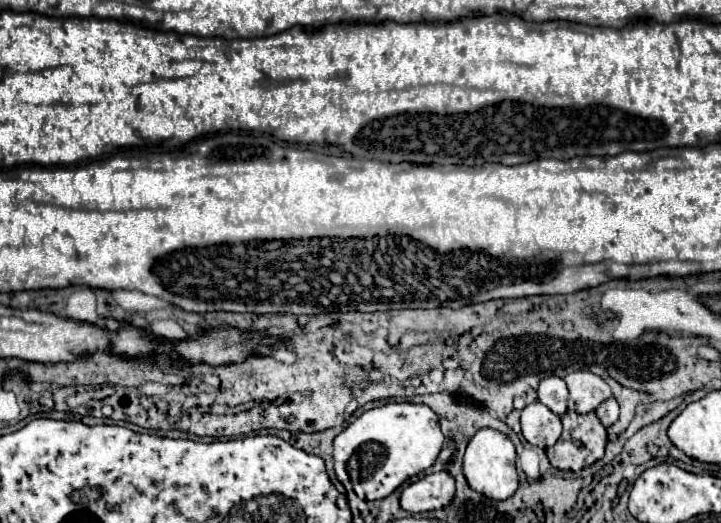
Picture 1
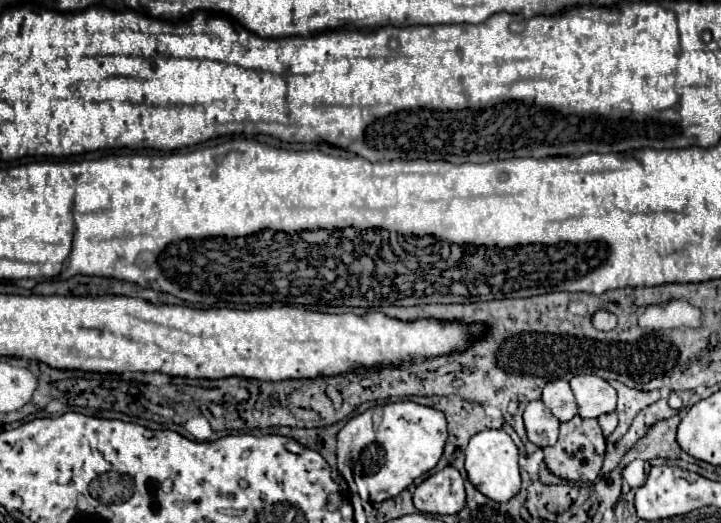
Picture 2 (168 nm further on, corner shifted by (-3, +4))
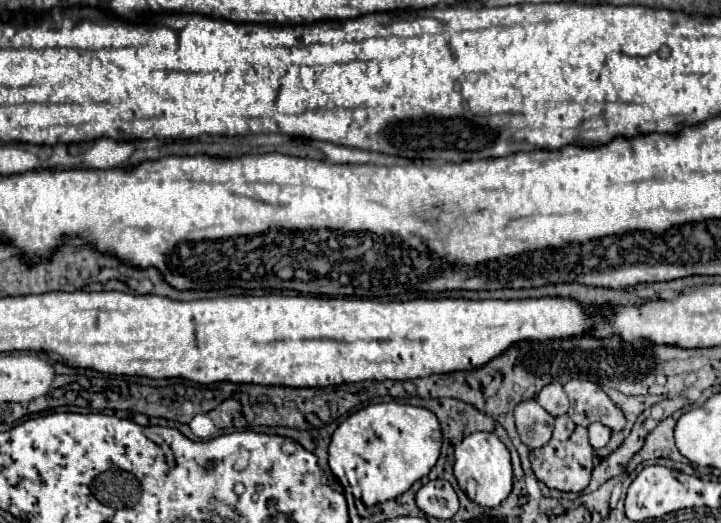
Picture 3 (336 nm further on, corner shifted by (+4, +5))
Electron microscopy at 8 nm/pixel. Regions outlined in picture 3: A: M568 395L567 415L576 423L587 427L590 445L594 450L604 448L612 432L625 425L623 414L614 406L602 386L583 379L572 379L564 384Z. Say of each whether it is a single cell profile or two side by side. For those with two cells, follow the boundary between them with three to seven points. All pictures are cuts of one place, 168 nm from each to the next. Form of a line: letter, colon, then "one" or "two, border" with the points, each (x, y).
A: two, border (586, 426), (597, 420), (607, 425), (613, 431)

